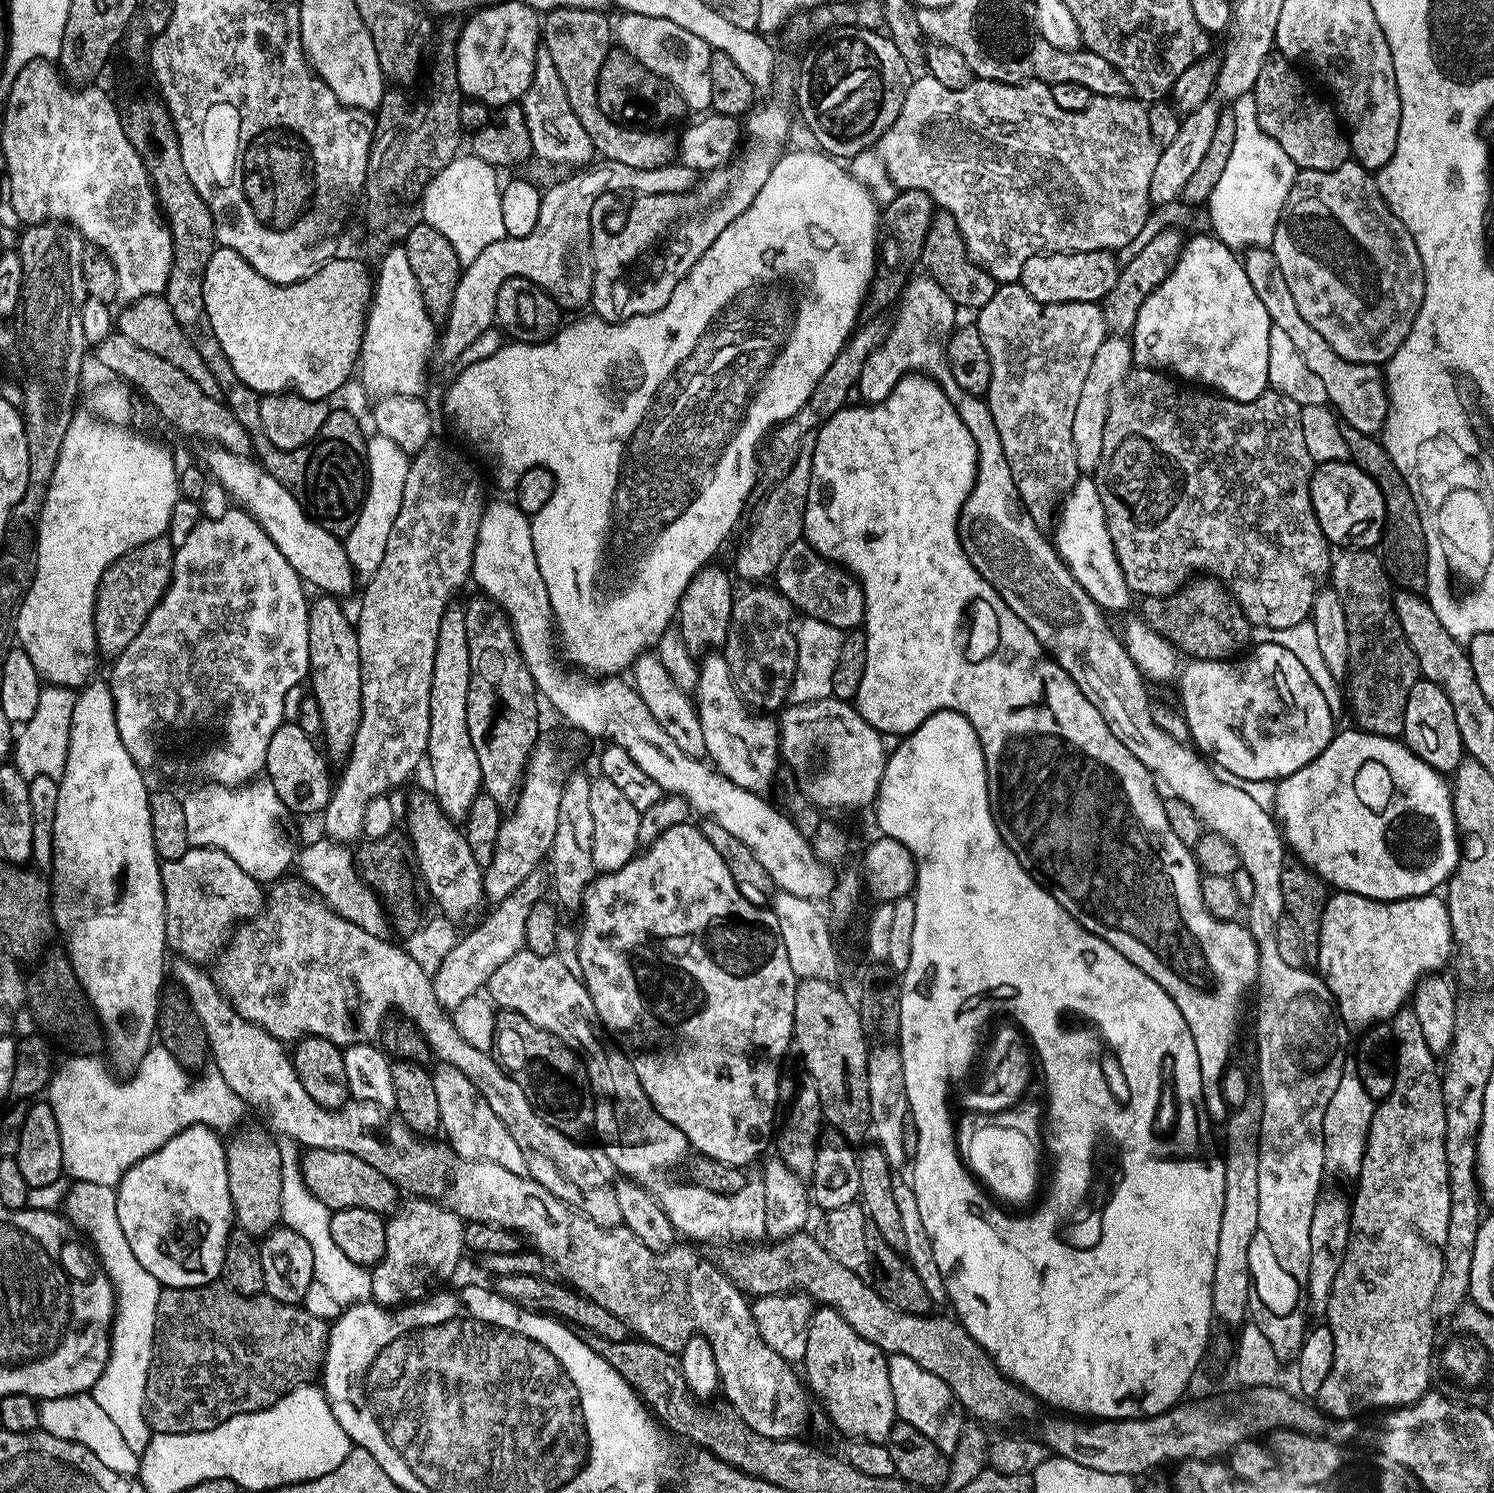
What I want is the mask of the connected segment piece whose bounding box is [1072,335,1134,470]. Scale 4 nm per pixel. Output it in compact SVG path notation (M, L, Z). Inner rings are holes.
M1109 335L1098 346L1098 354L1094 354L1094 362L1090 362L1090 374L1086 374L1086 382L1082 382L1082 394L1078 394L1078 407L1072 412L1072 444L1076 447L1075 467L1095 469L1102 454L1102 434L1108 413L1108 399L1118 382L1126 378L1126 374L1134 367L1131 343L1123 336Z

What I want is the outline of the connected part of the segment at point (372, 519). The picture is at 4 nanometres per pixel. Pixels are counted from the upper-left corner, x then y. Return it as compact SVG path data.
M376 434L367 441L368 459L366 461L366 491L360 513L354 522L354 530L343 537L342 547L352 563L353 569L367 578L382 566L382 554L386 554L386 538L390 538L390 526L398 518L402 506L402 494L406 486L409 457L390 438Z

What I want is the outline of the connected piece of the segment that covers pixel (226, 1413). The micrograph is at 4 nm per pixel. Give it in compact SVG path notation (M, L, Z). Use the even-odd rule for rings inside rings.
M223 1282L215 1284L203 1284L197 1288L165 1288L161 1287L158 1298L158 1310L156 1311L156 1347L152 1349L152 1361L148 1371L146 1382L146 1394L144 1395L144 1417L152 1432L165 1432L166 1434L178 1434L179 1432L201 1432L210 1430L238 1414L257 1412L264 1405L269 1404L273 1397L286 1391L286 1386L291 1386L292 1374L296 1372L296 1364L302 1360L298 1356L305 1356L311 1361L313 1356L322 1356L328 1346L328 1336L331 1332L329 1321L322 1318L314 1318L314 1314L307 1312L299 1304L283 1304L267 1294L259 1296L243 1296L234 1290L230 1290Z

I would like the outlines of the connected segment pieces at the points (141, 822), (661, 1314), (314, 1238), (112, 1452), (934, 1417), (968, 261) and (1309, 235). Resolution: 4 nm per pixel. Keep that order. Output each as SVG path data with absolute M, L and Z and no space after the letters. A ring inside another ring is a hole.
M99 678L79 689L72 715L72 737L69 742L69 755L66 766L64 767L64 776L58 781L60 789L58 790L58 806L54 814L54 826L52 827L52 859L50 869L50 887L52 890L52 918L54 928L57 933L64 935L64 940L68 943L66 955L69 964L71 964L74 974L78 978L80 988L84 995L88 997L88 1003L91 1004L96 1019L100 1022L100 1027L104 1029L106 1037L107 1059L111 1067L120 1074L132 1074L139 1068L142 1058L147 1054L147 1050L153 1043L154 1037L158 1032L158 1013L160 1011L160 997L162 989L165 987L164 976L166 980L166 960L164 964L164 943L168 940L170 925L164 917L164 891L162 890L162 878L160 877L161 857L158 855L156 839L152 836L152 810L148 804L150 788L144 785L145 773L136 765L134 758L126 754L126 746L122 746L122 738L118 734L116 725L116 715L114 714L114 698L112 697L111 687L104 684Z
M183 958L173 961L173 964L172 961L170 964L171 979L172 976L176 979L175 987L183 992L206 1030L207 1051L210 1053L211 1063L221 1072L230 1090L244 1100L245 1105L252 1107L253 1104L256 1108L265 1108L268 1111L268 1120L272 1123L274 1131L304 1144L305 1149L325 1148L354 1154L362 1158L362 1162L370 1162L370 1166L374 1166L378 1174L386 1174L386 1178L390 1178L390 1182L394 1182L397 1189L404 1191L405 1188L408 1194L440 1198L445 1188L443 1203L467 1223L481 1221L484 1224L497 1225L510 1229L526 1240L532 1240L531 1245L535 1251L551 1265L553 1263L573 1289L622 1319L641 1339L660 1346L663 1350L678 1354L695 1334L703 1336L710 1342L711 1352L714 1354L724 1400L755 1433L779 1440L795 1439L802 1434L800 1432L805 1428L808 1418L808 1392L803 1381L797 1373L794 1374L793 1365L789 1361L782 1358L772 1347L766 1346L753 1320L747 1295L731 1282L715 1261L698 1254L690 1244L675 1244L662 1253L656 1253L642 1244L623 1224L602 1227L592 1222L586 1215L571 1208L529 1176L516 1175L512 1170L489 1160L462 1159L447 1143L427 1144L424 1141L427 1139L411 1132L406 1125L399 1122L393 1122L389 1126L387 1140L376 1133L380 1128L382 1112L373 1104L349 1102L343 1108L335 1110L318 1106L318 1102L314 1102L310 1094L302 1090L302 1082L298 1082L291 1055L286 1051L285 1045L254 1022L240 1017L201 965ZM496 1200L502 1202L500 1208L496 1208Z
M285 1159L281 1166L282 1172L282 1210L281 1221L283 1227L294 1230L310 1242L310 1250L314 1250L314 1274L326 1290L330 1290L332 1295L341 1306L351 1306L354 1304L363 1304L372 1300L371 1278L372 1274L369 1269L358 1266L338 1250L338 1245L334 1243L334 1238L330 1238L330 1218L332 1212L324 1207L314 1194L300 1179L300 1166L294 1159Z
M90 1394L67 1396L66 1398L50 1398L39 1401L40 1428L54 1434L54 1438L69 1440L82 1447L98 1458L107 1469L114 1470L120 1476L135 1477L140 1471L139 1455L132 1451L122 1439L118 1426L107 1416L106 1410L94 1402Z
M890 1354L887 1369L890 1371L890 1388L894 1395L897 1417L922 1432L945 1455L950 1456L957 1448L958 1438L961 1437L961 1430L966 1423L965 1410L951 1387L906 1355Z
M943 210L933 211L930 228L926 230L926 242L922 246L920 264L923 271L931 276L934 282L938 282L942 290L946 290L949 298L956 303L957 309L979 310L986 306L986 302L990 302L990 298L994 298L997 282L966 250L966 242L958 230L958 222L954 222L954 214Z
M1351 158L1334 170L1305 168L1297 171L1274 234L1288 234L1292 238L1294 254L1306 256L1314 266L1330 272L1330 276L1356 298L1356 302L1348 302L1346 318L1320 318L1322 338L1326 338L1344 360L1383 366L1393 359L1398 346L1406 342L1406 334L1410 334L1424 304L1424 267L1418 246L1414 238L1410 238L1410 230L1398 222L1384 201L1381 185L1376 185L1372 176L1375 175L1369 169Z

